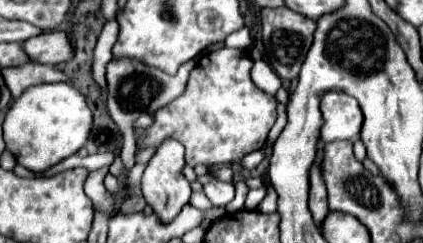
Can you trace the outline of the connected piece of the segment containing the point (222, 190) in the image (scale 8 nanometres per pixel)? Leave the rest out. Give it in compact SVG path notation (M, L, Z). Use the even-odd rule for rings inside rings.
M221 181L207 183L203 191L205 191L205 195L207 195L207 199L211 201L213 207L225 207L235 195L233 183L221 183Z

